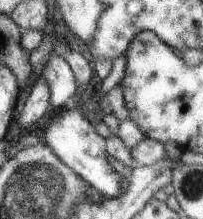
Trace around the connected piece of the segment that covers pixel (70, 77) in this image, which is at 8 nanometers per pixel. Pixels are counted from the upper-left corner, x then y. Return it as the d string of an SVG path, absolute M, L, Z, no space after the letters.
M53 55L45 67L43 77L50 88L50 104L52 107L67 106L75 96L78 86L75 74L69 63L62 57Z

